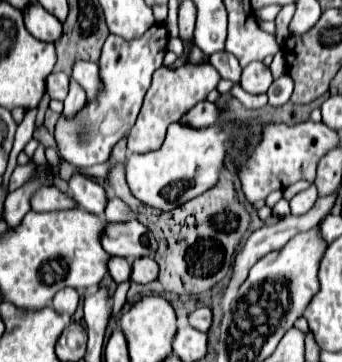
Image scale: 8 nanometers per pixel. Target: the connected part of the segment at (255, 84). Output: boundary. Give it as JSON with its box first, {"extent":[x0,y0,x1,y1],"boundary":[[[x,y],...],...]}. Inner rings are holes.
{"extent":[241,62,273,94],"boundary":[[[253,62],[247,64],[243,68],[243,76],[241,76],[241,88],[249,94],[263,94],[269,90],[273,82],[271,70],[263,64],[263,62]]]}

